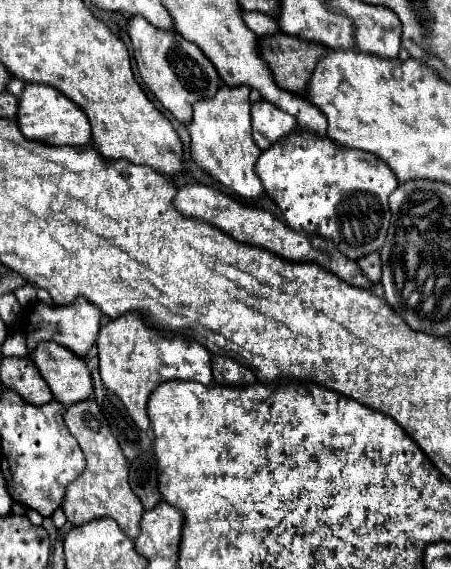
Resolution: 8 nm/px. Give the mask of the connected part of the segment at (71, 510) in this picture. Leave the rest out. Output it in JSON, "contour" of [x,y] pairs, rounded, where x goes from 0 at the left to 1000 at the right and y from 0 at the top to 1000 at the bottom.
{"contour":[[[191,701],[191,705],[155,712],[146,719],[142,740],[195,810],[191,828],[164,849],[155,849],[146,859],[137,898],[146,902],[151,916],[160,923],[186,923],[204,912],[248,909],[288,947],[302,947],[310,937],[310,912],[315,912],[319,891],[315,891],[315,880],[293,866],[293,859],[284,852],[279,803],[271,800],[271,789],[266,789],[257,768],[248,764],[213,705]]]}

